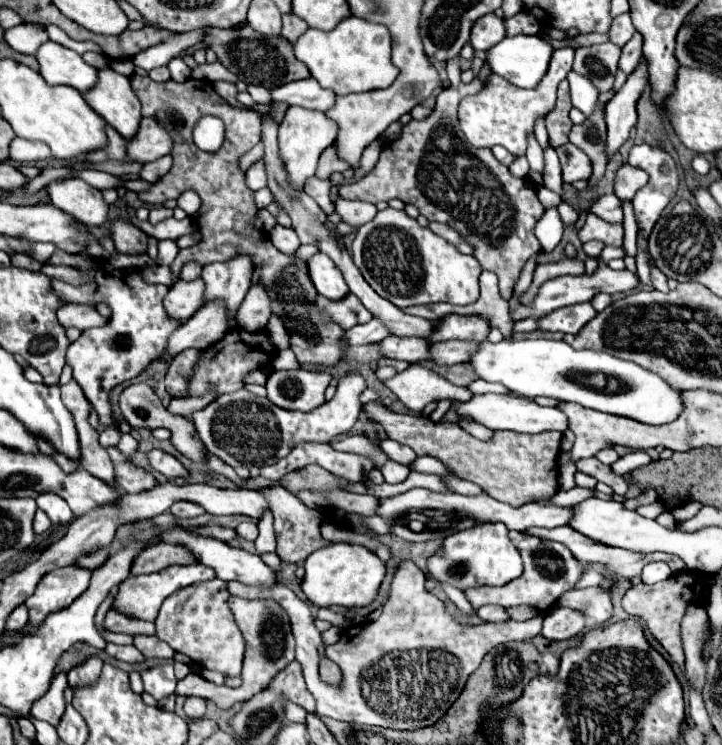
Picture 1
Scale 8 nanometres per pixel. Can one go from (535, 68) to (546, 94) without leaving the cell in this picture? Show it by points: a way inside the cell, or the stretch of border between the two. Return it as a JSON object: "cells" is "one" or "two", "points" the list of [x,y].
{"cells":"two","points":[[493,74],[503,77],[506,81],[510,81],[510,83],[518,87],[534,89],[538,87],[540,81],[546,76],[552,53],[555,50]]}

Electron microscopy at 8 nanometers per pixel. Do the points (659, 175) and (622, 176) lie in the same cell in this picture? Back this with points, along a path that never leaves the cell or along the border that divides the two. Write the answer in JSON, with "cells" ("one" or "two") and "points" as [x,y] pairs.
{"cells":"two","points":[[628,166],[644,170],[649,175],[648,184],[642,187],[631,200]]}

